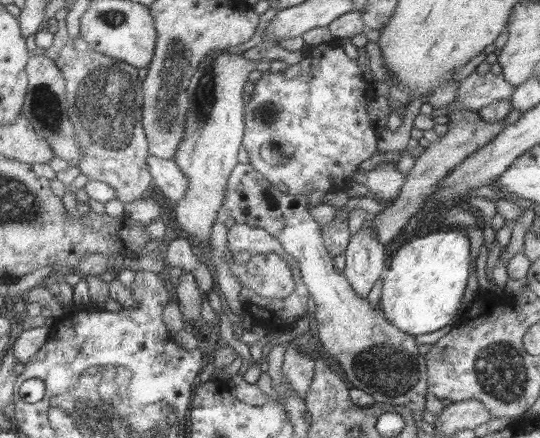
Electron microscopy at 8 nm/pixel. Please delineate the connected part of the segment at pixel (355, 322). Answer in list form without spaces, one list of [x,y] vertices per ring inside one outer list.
[[[238,163],[234,167],[226,187],[222,212],[226,219],[233,218],[235,224],[248,224],[272,233],[285,246],[285,252],[292,255],[298,262],[301,277],[304,278],[306,288],[310,290],[311,300],[314,304],[313,315],[319,326],[318,340],[324,349],[322,354],[339,365],[350,384],[353,384],[354,388],[368,393],[375,400],[376,405],[402,409],[407,414],[412,410],[420,410],[423,414],[427,404],[426,388],[429,388],[429,382],[426,382],[426,378],[429,376],[426,376],[426,360],[418,352],[414,336],[402,332],[402,329],[392,324],[380,304],[374,308],[366,298],[358,296],[348,278],[337,272],[333,265],[333,259],[330,258],[324,247],[322,227],[310,216],[310,206],[312,205],[306,195],[291,195],[280,192],[250,163]]]

